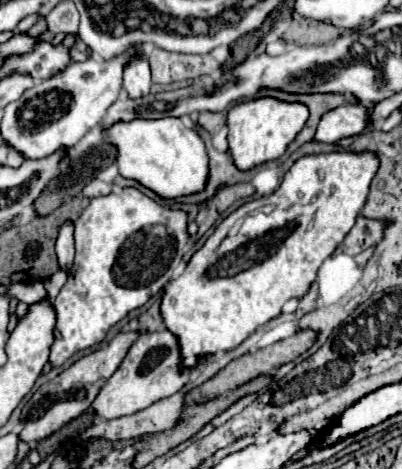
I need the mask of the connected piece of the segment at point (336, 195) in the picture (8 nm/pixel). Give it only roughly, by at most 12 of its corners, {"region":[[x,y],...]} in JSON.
{"region":[[374,153],[300,157],[166,285],[182,369],[308,293]]}

